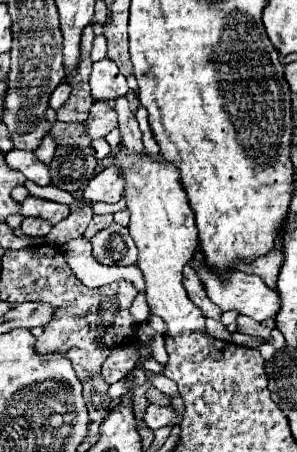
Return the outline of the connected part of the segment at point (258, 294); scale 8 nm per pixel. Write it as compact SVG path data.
M192 259L190 261L190 267L198 273L200 281L204 283L204 289L206 289L206 295L222 309L222 311L230 311L230 309L238 309L242 315L248 315L256 321L264 321L268 317L274 317L276 311L280 309L280 297L276 291L270 291L266 287L266 283L258 277L258 275L246 275L242 271L236 271L232 269L228 273L228 277L222 281L220 273L212 267L208 267L204 261L196 261Z

